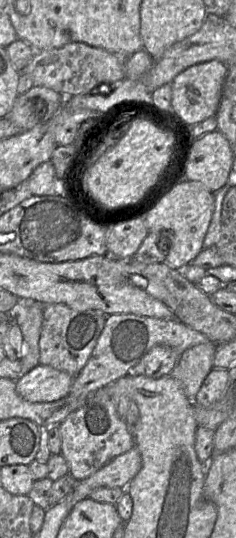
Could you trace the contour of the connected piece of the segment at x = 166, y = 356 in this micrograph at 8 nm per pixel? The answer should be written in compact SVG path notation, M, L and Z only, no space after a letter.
M156 345L133 368L131 374L155 379L170 375L181 354L169 346Z

